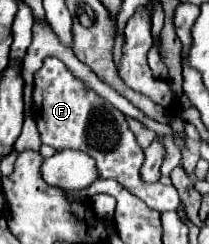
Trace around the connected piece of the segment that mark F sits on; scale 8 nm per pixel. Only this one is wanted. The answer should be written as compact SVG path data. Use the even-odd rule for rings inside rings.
M47 57L43 67L33 75L33 115L37 119L41 141L45 145L51 145L55 151L85 151L97 161L97 171L101 179L119 181L149 207L163 207L161 211L177 209L179 195L173 185L145 183L141 179L143 149L127 127L123 113L111 107L95 91L87 89L79 79L75 79L67 65L57 57Z

